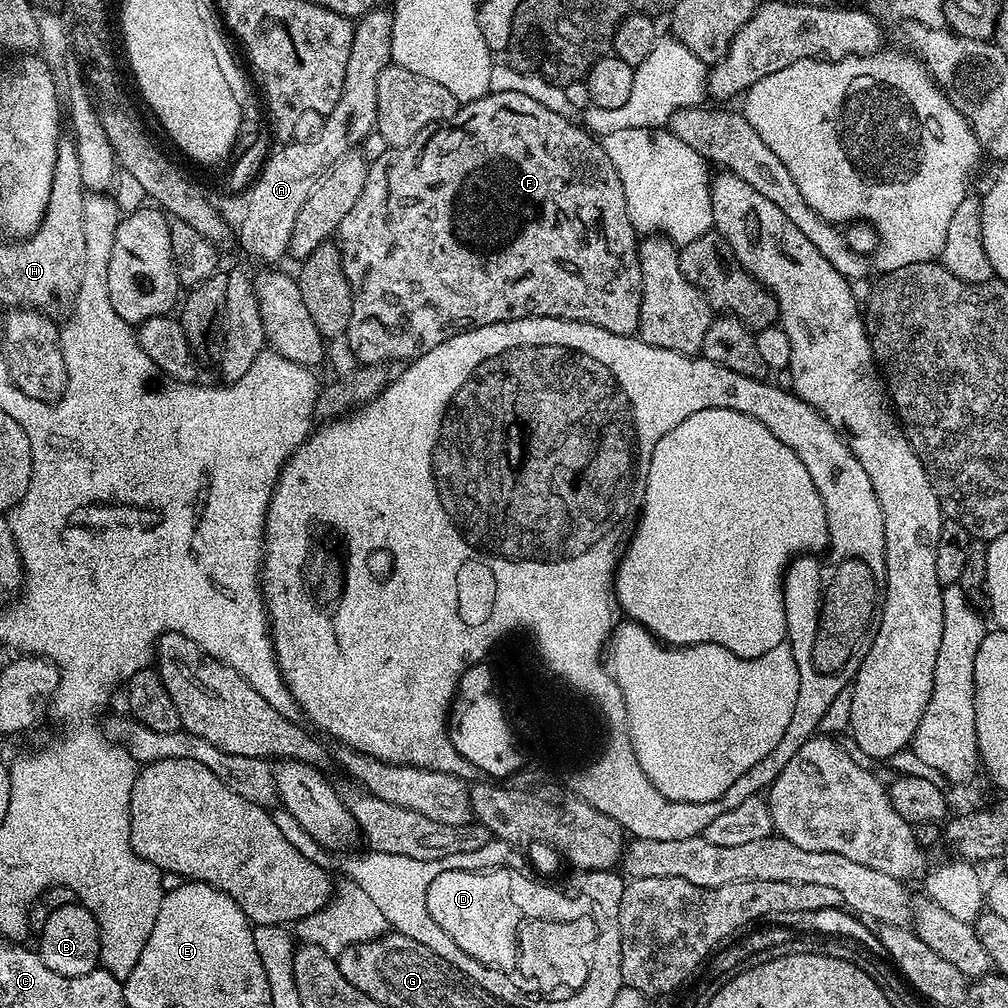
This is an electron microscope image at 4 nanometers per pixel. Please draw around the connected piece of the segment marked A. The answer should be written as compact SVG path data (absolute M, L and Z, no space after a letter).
M387 7L376 8L372 12L368 12L365 16L359 17L355 21L352 29L352 45L350 46L350 62L346 62L346 82L342 82L342 98L338 98L338 106L334 106L334 110L330 110L330 114L324 118L324 129L322 134L318 134L318 138L313 140L298 140L295 142L284 142L279 146L273 147L268 154L268 158L261 165L260 171L256 173L255 179L251 183L251 187L246 192L248 201L244 204L244 217L240 220L240 244L244 247L244 252L248 256L265 256L266 259L272 260L275 256L285 255L288 252L288 243L292 237L294 230L294 218L298 218L298 210L302 210L302 205L306 203L306 198L310 198L310 190L314 190L314 186L318 186L320 179L327 174L330 169L349 152L359 149L367 138L374 131L376 126L376 114L378 112L378 74L382 74L382 70L386 70L388 65L392 63L392 13Z

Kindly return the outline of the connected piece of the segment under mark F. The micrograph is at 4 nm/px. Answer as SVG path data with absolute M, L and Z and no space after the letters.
M489 91L482 98L459 105L449 120L435 125L427 135L415 136L401 148L388 148L382 158L369 163L366 186L362 186L362 194L358 194L354 210L342 218L338 229L340 267L352 289L352 313L346 335L361 365L388 364L392 360L411 362L434 350L434 346L446 342L457 332L467 332L469 328L481 324L497 324L527 316L577 320L619 336L636 336L639 333L642 270L638 229L632 225L628 213L622 178L618 178L618 170L614 170L614 162L610 162L603 143L579 123L571 124L568 120L567 115L548 110L524 94Z

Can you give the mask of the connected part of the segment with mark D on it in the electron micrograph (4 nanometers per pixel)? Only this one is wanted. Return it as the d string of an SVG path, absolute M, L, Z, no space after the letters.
M508 866L483 872L446 870L438 874L434 882L430 882L430 890L426 890L426 910L430 910L430 918L434 918L434 922L446 930L446 934L450 934L458 950L466 950L470 958L497 968L500 964L512 963L512 932L516 932L516 908L512 908L512 892L516 892L516 880L508 876Z

